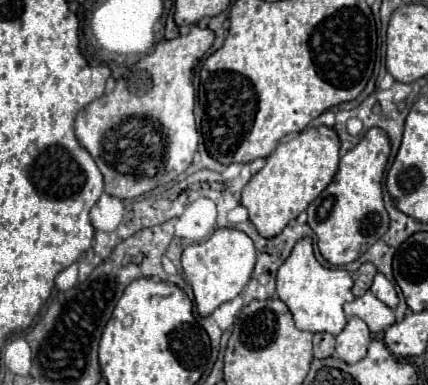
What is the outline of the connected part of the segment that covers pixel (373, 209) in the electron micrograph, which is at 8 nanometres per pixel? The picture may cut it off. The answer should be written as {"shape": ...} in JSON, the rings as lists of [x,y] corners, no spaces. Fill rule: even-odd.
{"shape":[[[370,128],[364,138],[340,158],[332,184],[308,206],[308,224],[318,236],[322,256],[334,264],[348,264],[360,258],[384,232],[388,232],[388,212],[382,200],[382,176],[390,156],[390,138],[382,128]]]}

